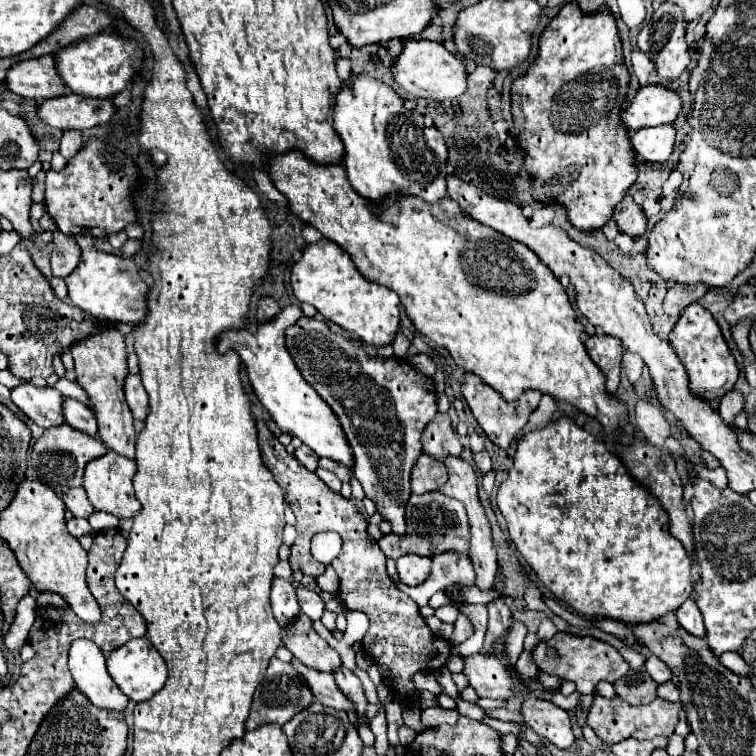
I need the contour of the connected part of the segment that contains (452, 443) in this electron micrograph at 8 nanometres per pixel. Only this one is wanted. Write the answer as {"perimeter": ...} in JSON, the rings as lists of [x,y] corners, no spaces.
{"perimeter":[[[438,412],[432,422],[428,422],[422,434],[422,452],[438,460],[444,460],[448,456],[460,456],[462,444],[450,424],[448,414]]]}

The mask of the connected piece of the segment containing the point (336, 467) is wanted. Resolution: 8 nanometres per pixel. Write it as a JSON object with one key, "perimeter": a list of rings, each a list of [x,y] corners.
{"perimeter":[[[320,458],[318,466],[334,472],[343,483],[349,483],[349,469],[342,463],[335,462],[329,458]]]}

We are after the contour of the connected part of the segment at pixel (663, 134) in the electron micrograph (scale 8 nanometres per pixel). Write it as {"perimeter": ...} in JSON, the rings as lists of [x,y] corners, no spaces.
{"perimeter":[[[672,124],[668,126],[652,126],[640,128],[630,134],[630,144],[634,150],[636,164],[640,162],[666,162],[672,154],[676,130]]]}

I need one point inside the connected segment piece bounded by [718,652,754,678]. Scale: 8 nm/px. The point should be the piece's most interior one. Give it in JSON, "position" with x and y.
{"position":[732,661]}

